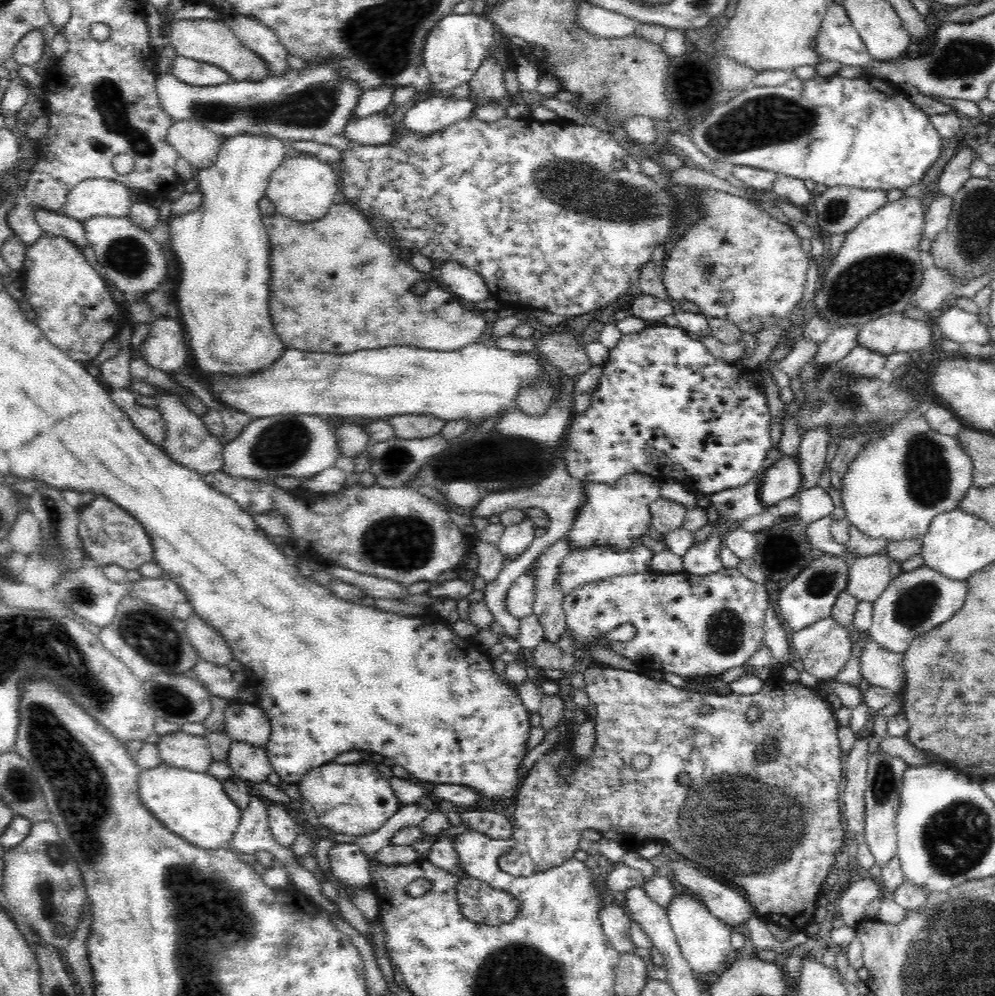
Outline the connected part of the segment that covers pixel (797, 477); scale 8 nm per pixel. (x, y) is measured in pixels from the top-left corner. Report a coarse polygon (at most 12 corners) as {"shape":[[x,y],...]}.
{"shape":[[797,456],[780,457],[759,476],[764,507],[798,493]]}

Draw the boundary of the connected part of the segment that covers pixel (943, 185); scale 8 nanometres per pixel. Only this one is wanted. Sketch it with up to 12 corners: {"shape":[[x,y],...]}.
{"shape":[[964,147],[945,165],[937,192],[953,198],[971,177],[974,149]]}

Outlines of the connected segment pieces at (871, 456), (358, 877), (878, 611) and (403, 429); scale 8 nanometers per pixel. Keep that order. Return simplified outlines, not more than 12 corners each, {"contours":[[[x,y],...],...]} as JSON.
{"contours":[[[926,402],[844,474],[845,517],[872,538],[923,537],[960,509],[970,455]],[[354,843],[329,851],[348,889],[372,888],[371,862]],[[902,569],[872,604],[869,637],[905,653],[962,608],[966,581]],[[431,415],[390,416],[400,439],[440,434],[446,423]]]}

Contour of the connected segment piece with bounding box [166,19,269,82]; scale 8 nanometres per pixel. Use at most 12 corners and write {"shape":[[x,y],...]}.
{"shape":[[176,19],[179,56],[256,82],[269,68],[223,19]]}

